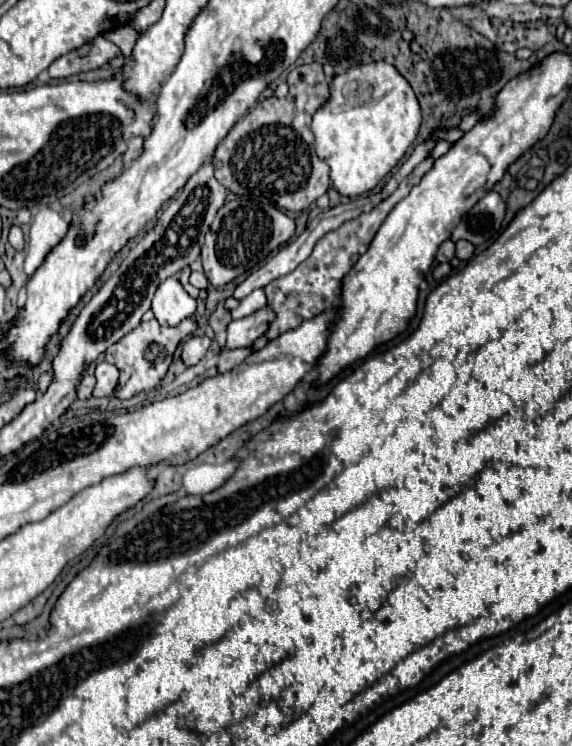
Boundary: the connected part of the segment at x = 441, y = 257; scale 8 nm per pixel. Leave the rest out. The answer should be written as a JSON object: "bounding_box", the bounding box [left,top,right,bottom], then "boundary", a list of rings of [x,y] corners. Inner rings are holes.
{"bounding_box":[436,239,455,263],"boundary":[[[450,239],[441,244],[436,255],[439,263],[449,263],[455,257],[455,243]]]}

